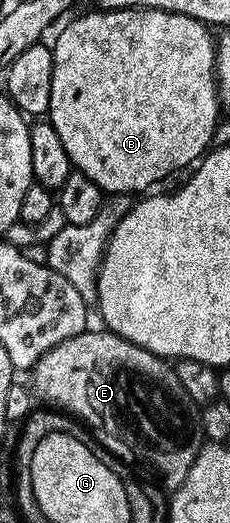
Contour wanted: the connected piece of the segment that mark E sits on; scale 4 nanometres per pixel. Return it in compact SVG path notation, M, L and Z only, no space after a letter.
M89 328L50 348L50 352L37 360L30 371L31 389L39 397L41 394L46 401L53 402L56 405L53 407L85 423L88 421L93 432L101 434L108 441L105 442L107 449L118 452L119 457L129 464L135 466L136 462L137 471L145 470L152 474L151 481L157 487L174 492L186 480L194 460L200 455L201 446L206 442L204 431L200 428L197 407L179 384L173 367L165 359L151 354L149 350L143 350L118 334L100 330Z

